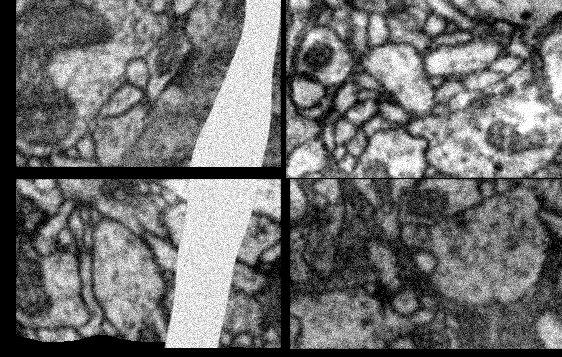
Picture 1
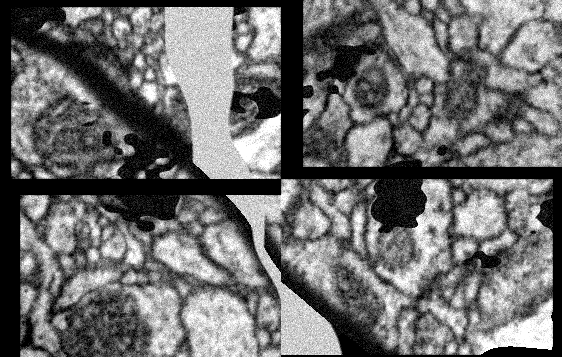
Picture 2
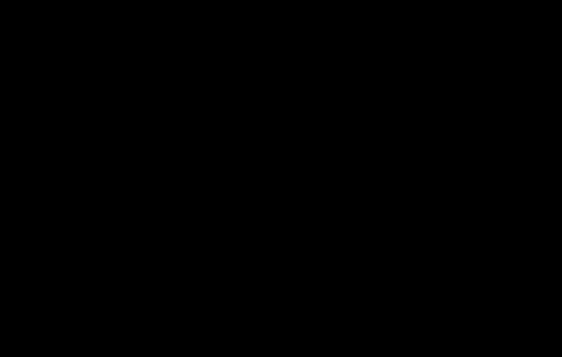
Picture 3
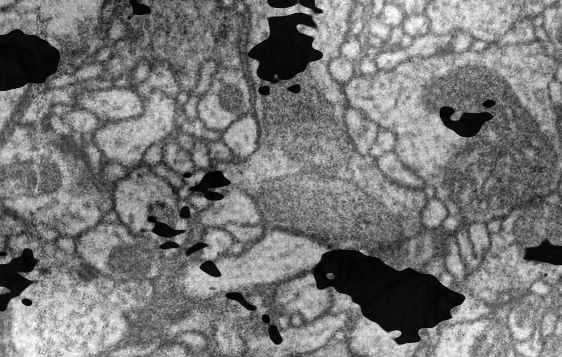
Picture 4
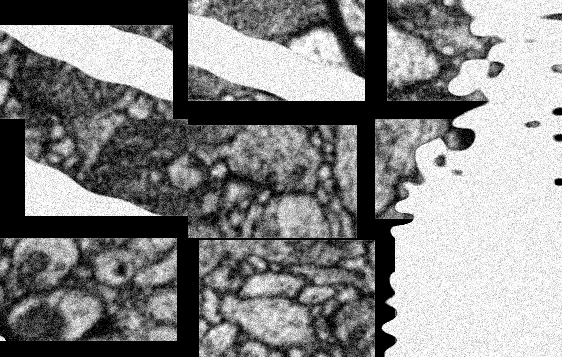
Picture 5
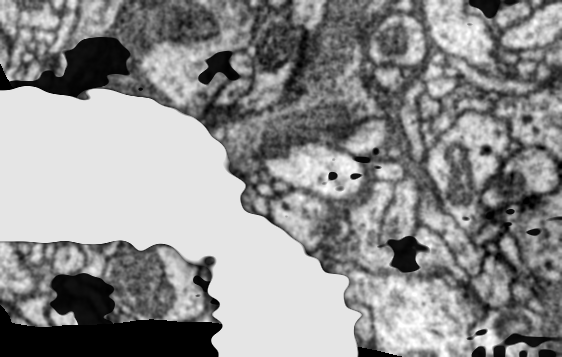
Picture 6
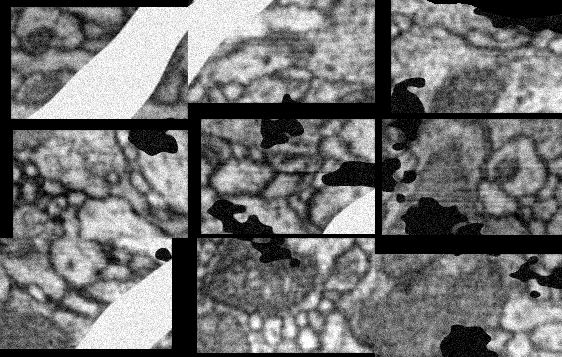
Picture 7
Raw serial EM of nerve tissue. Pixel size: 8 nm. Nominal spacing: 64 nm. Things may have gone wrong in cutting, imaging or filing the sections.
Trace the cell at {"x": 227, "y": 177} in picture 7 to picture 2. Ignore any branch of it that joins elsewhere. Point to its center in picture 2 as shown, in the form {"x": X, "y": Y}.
{"x": 532, "y": 48}

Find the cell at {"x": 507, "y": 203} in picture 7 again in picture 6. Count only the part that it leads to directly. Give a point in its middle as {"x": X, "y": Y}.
{"x": 391, "y": 80}

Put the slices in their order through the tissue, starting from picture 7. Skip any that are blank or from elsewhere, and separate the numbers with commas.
7, 5, 4, 1, 6, 2

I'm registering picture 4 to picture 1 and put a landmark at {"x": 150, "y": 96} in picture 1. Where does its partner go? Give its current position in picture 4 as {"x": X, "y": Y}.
{"x": 366, "y": 164}

